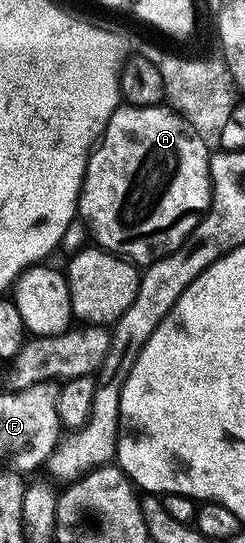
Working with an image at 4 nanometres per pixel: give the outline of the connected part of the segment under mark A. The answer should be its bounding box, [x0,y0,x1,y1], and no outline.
[78,106,212,265]

